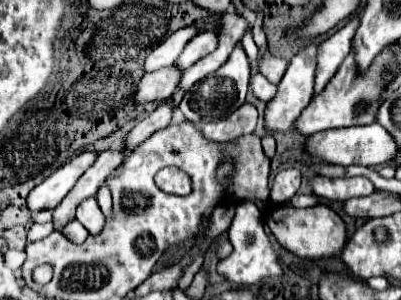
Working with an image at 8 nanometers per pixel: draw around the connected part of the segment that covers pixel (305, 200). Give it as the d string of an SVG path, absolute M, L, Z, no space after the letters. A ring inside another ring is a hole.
M294 195L286 205L292 205L292 207L310 207L310 205L318 205L318 199L314 195Z

